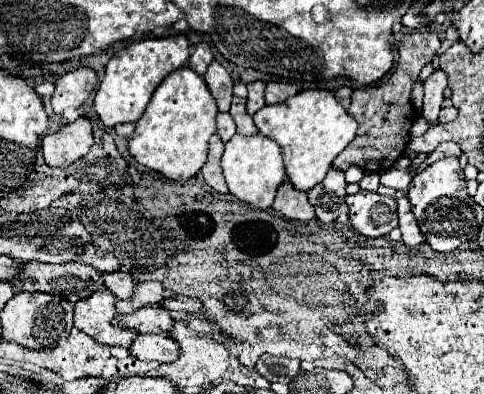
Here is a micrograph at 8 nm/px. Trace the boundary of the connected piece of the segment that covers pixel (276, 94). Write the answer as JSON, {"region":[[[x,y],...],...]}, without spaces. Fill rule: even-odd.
{"region":[[[269,81],[265,89],[265,101],[267,103],[281,103],[287,97],[299,93],[301,87],[297,83],[287,83],[287,81]]]}

